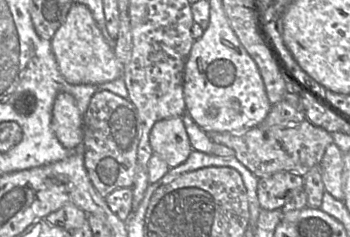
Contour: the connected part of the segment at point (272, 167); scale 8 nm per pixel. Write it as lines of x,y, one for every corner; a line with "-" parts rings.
308,120
300,123
275,127
254,127
242,133
208,133
213,143
222,144
235,153
235,158
257,178
271,176
280,171
288,171
304,176
312,167
320,164
325,150
333,142
326,130
312,125

